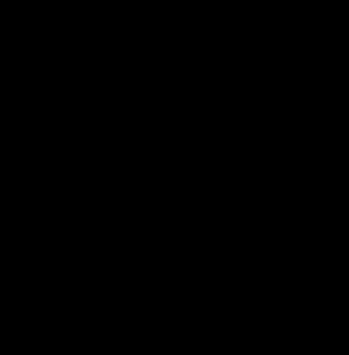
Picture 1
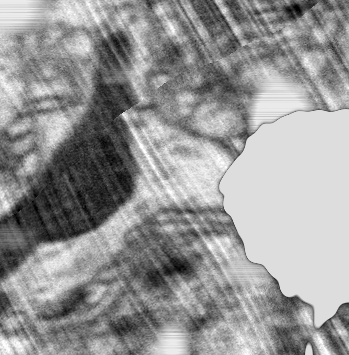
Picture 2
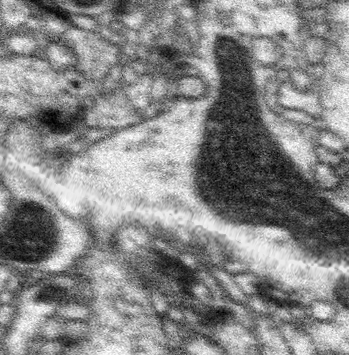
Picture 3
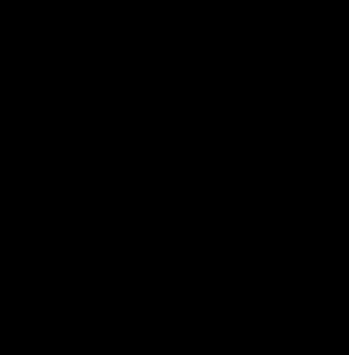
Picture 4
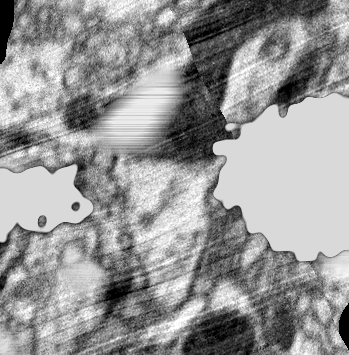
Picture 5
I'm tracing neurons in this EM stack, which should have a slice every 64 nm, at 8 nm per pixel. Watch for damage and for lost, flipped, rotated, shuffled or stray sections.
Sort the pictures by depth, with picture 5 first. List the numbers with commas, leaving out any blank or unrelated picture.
5, 3, 2

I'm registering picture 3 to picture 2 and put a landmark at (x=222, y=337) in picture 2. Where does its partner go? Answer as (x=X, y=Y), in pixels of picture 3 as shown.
(x=142, y=335)

